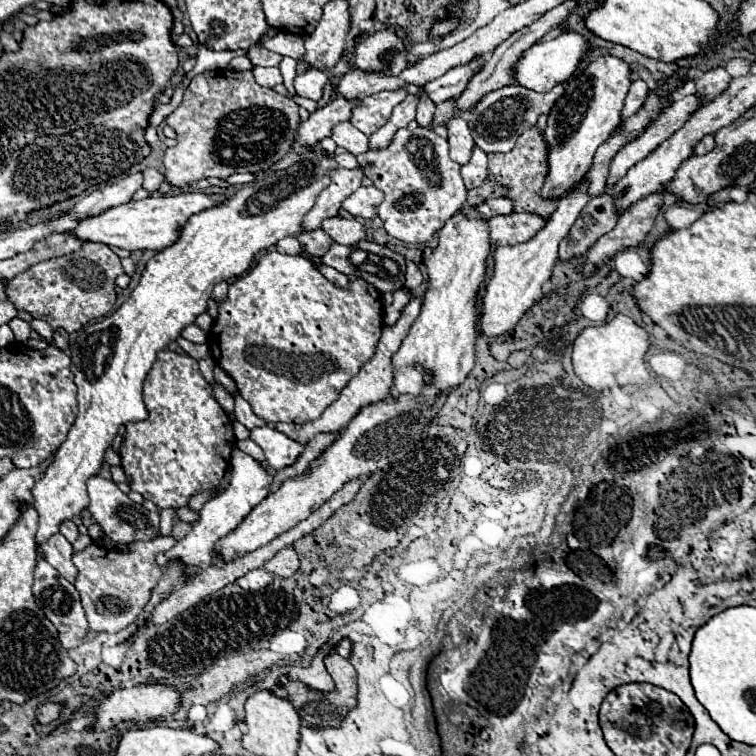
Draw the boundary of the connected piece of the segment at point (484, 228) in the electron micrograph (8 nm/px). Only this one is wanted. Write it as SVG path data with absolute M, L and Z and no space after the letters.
M455 214L451 216L445 226L439 230L439 244L427 258L427 290L423 296L421 312L415 318L407 338L403 340L399 352L393 356L393 366L395 366L395 378L391 386L391 396L397 394L417 394L423 384L423 374L415 370L415 364L425 366L433 374L433 382L437 388L443 392L453 390L469 372L473 370L473 360L475 360L475 338L477 338L477 296L479 288L485 280L485 270L487 270L487 256L491 254L491 238L489 238L489 226L487 220L471 220L465 214Z

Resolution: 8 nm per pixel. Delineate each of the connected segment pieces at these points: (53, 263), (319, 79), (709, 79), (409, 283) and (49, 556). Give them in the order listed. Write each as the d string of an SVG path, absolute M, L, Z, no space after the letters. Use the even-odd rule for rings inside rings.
M87 242L81 252L43 260L7 282L5 294L17 310L49 322L53 328L75 332L87 322L101 318L115 306L115 278L123 274L119 256L105 244ZM75 264L81 264L81 272Z
M313 68L313 70L309 70L309 72L301 74L301 76L297 76L293 84L295 84L295 90L297 90L299 96L309 98L309 100L321 100L323 88L325 88L327 82L329 82L327 74Z
M725 68L709 70L699 80L695 80L695 94L701 100L699 106L703 106L705 102L711 102L715 96L719 96L729 86L729 80L731 80L731 76L727 74Z
M407 262L407 274L405 274L405 288L409 290L409 294L411 296L419 296L421 292L423 292L423 286L421 286L421 282L423 282L423 276L421 276L421 272L419 272L419 268L413 264L413 262Z
M53 534L43 546L41 546L43 554L45 554L45 560L55 568L59 570L59 574L63 578L67 578L69 582L75 582L77 578L77 568L75 564L71 562L71 556L73 556L73 548L71 544L65 540L63 534Z

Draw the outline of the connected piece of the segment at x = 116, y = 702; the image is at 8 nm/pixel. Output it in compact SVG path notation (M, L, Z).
M155 682L137 684L137 686L131 686L131 688L115 690L109 696L105 696L99 702L99 706L93 710L91 726L89 728L95 730L95 732L103 732L103 730L115 728L119 722L125 722L125 720L137 720L139 722L139 720L171 716L171 714L177 712L181 696L183 696L181 688L175 688L175 686L169 686L169 684L159 684L159 682L157 684Z

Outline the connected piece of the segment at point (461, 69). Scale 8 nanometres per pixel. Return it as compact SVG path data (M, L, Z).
M475 56L471 62L461 64L449 72L445 72L445 76L439 76L437 80L431 80L429 84L425 84L421 88L423 94L427 94L433 104L445 102L445 100L453 100L457 96L461 96L461 92L467 88L469 80L485 66L485 56Z

